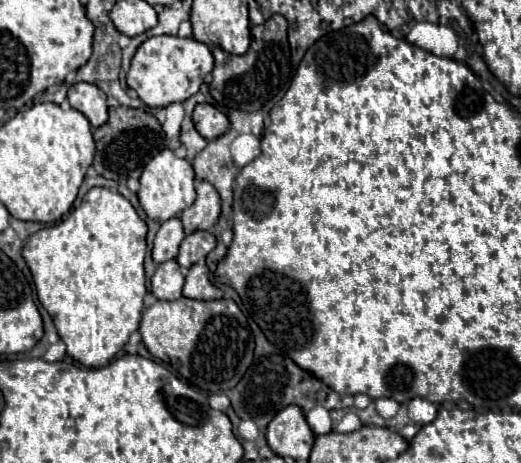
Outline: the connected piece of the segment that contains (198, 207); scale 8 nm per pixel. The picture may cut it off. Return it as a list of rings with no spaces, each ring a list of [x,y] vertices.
[[[197,181],[195,191],[197,191],[195,203],[181,213],[181,221],[187,235],[193,231],[211,229],[221,213],[221,199],[211,183]]]

